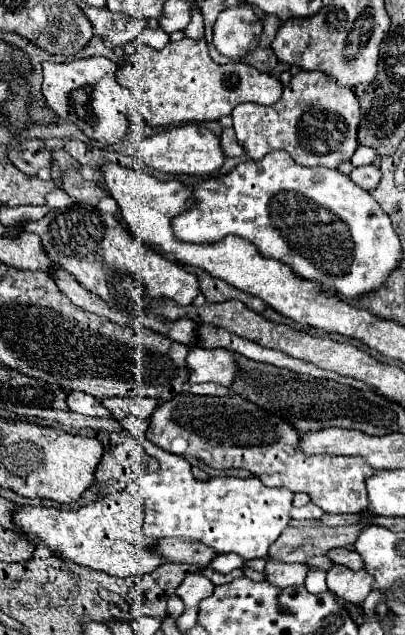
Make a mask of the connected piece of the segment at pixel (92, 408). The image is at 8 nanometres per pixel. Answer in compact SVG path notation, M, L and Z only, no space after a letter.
M71 391L71 393L67 395L67 405L69 405L71 411L83 413L83 415L93 415L93 417L111 417L95 397L85 395L85 393L81 393L81 391Z

